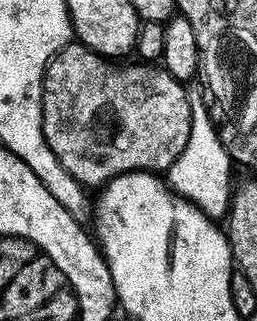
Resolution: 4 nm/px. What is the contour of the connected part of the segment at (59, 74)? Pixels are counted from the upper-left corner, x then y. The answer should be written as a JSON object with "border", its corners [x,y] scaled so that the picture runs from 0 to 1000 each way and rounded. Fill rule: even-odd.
{"border":[[[272,125],[265,137],[218,168],[183,202],[175,202],[175,234],[160,252],[160,383],[167,386],[167,424],[183,436],[183,449],[198,461],[198,474],[214,474],[214,486],[230,498],[241,533],[257,545],[268,542],[300,567],[319,567],[331,579],[366,579],[366,586],[389,586],[424,567],[436,555],[463,551],[467,542],[502,542],[514,530],[572,530],[584,536],[642,536],[654,533],[658,514],[685,495],[704,474],[712,474],[716,455],[728,449],[728,430],[743,414],[743,336],[732,330],[732,299],[724,293],[724,271],[696,252],[681,249],[669,237],[642,221],[623,202],[611,199],[529,199],[533,206],[471,206],[486,199],[459,199],[451,190],[405,181],[393,168],[374,168],[354,150],[339,150],[315,131],[296,125]]]}

